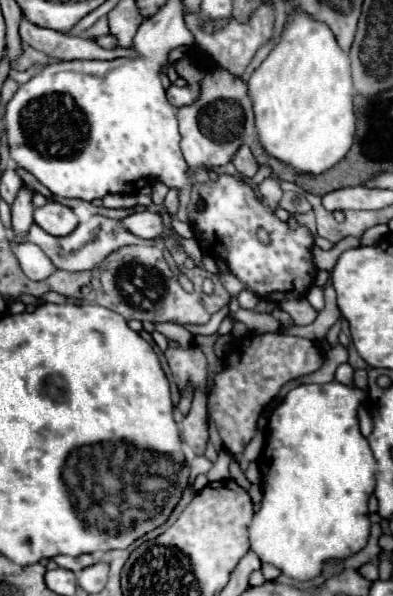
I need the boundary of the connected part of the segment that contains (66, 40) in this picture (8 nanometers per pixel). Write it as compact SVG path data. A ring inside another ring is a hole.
M22 16L20 20L20 38L34 46L36 50L42 50L50 58L56 60L114 60L114 58L136 58L138 54L134 50L126 48L116 48L116 50L104 50L96 42L84 40L82 36L68 36L64 32L56 30L46 30Z

